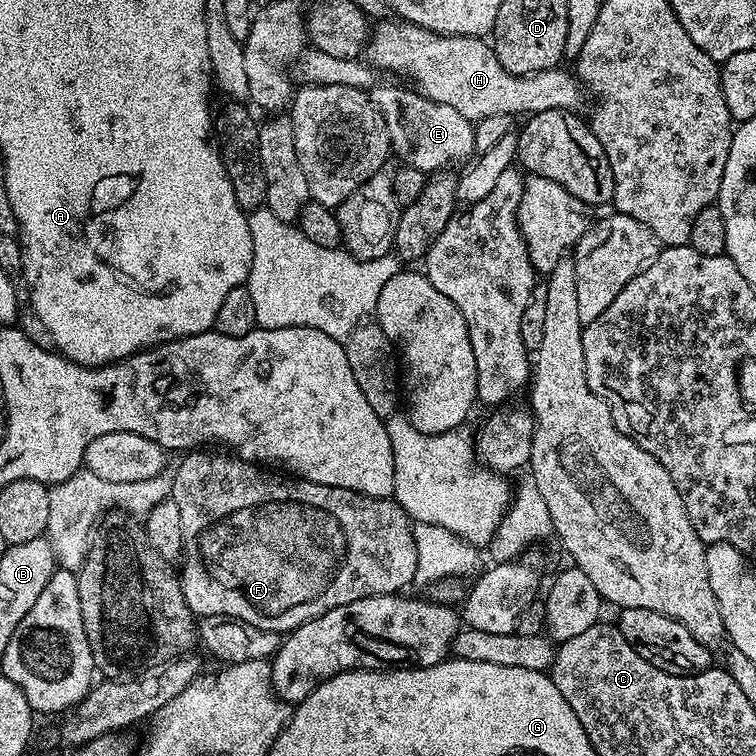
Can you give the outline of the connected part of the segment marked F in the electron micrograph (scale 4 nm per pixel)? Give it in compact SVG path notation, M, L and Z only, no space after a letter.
M192 450L176 472L171 473L172 492L170 499L178 502L178 511L182 514L182 538L184 539L184 555L178 575L184 597L193 616L222 616L229 620L239 620L242 624L258 626L258 630L270 630L287 634L293 628L302 626L322 614L326 610L334 610L334 606L346 606L346 602L358 602L358 598L371 596L391 596L399 593L407 584L411 585L415 578L415 567L418 566L418 552L415 549L415 538L412 533L413 521L405 514L404 507L395 499L379 500L366 494L358 494L354 490L342 490L338 486L322 486L318 482L289 478L277 474L267 467L254 464L251 460L241 460L232 454L219 456L216 450Z

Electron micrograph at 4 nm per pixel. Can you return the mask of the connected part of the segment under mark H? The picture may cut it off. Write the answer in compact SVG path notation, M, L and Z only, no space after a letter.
M391 18L379 21L371 29L366 45L366 60L377 70L389 68L400 76L405 76L428 100L442 102L442 106L451 106L466 119L473 122L486 118L490 114L506 114L513 118L524 118L542 110L560 108L564 112L579 109L582 85L571 71L563 72L563 67L547 68L541 72L531 72L528 76L515 76L498 62L496 52L487 39L479 36L443 36L437 32L412 24L409 20Z

